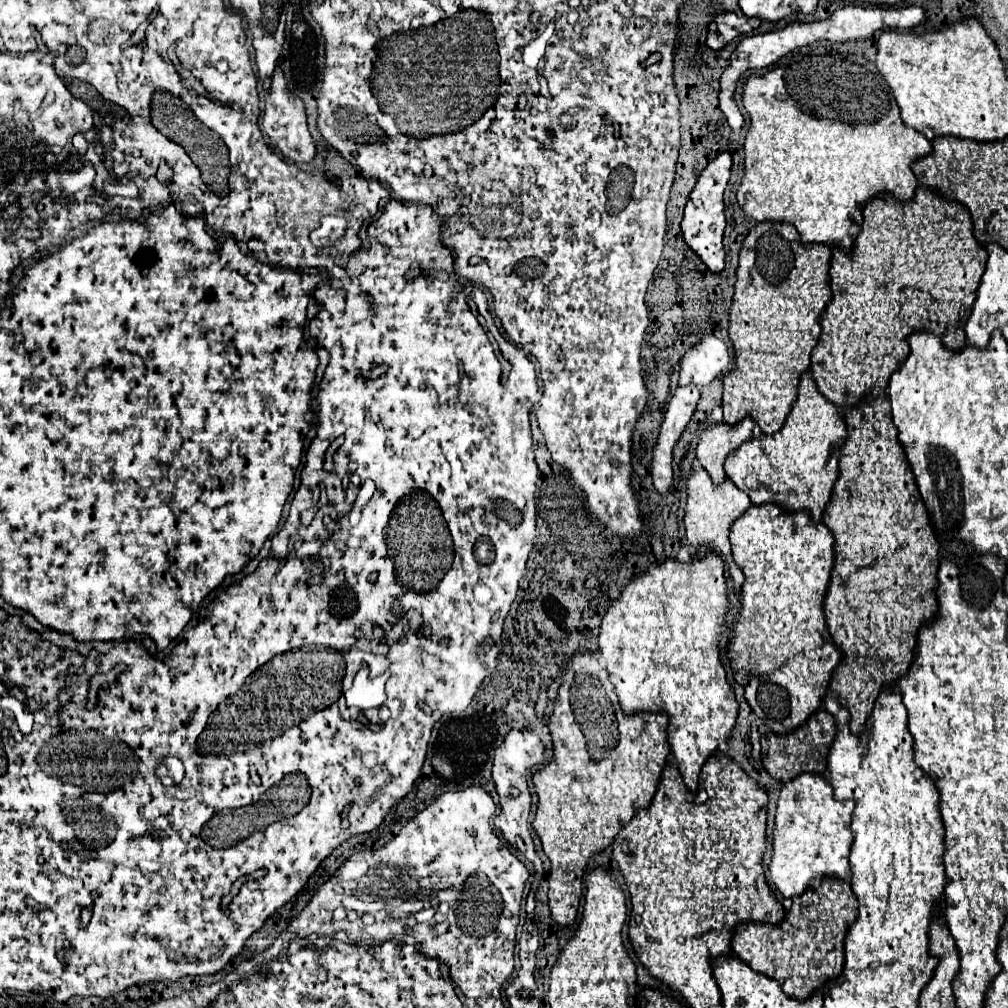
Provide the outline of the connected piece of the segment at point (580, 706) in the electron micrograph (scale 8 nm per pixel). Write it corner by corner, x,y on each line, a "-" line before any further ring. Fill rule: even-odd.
578,649
566,665
564,683
560,687
548,727
554,741
554,759
550,765
534,775
538,811
532,827
538,833
544,853
552,863
548,875
548,907
552,913
552,921
560,927
568,927
576,921
578,915
582,879
588,869
590,857
606,851
620,833
620,827
626,825
640,809
646,809
656,793
670,753
668,717
662,713
636,713
632,717
624,715
608,679
608,671
604,669
602,657
592,655
586,649

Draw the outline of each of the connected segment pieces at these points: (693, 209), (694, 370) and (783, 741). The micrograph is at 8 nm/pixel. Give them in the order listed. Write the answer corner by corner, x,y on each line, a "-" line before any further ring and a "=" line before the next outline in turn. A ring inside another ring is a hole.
720,153
708,167
700,173
696,187
690,193
690,201
686,203
684,209
684,219
682,219
682,235
684,241
700,255
700,259
708,265
712,273
720,273
724,269
724,245
722,245
722,235
724,235
724,201
722,193
728,185
730,179
730,167
732,167
732,157
730,153
=
710,335
694,345
680,361
680,385
704,387
728,371
728,347
722,339
=
818,709
808,721
788,735
764,735
762,737
762,765
776,781
792,781
802,773
824,775
828,771
828,753
836,739
838,727
834,715
826,709

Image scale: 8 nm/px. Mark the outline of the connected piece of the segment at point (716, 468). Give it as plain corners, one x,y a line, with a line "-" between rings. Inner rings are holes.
748,417
734,427
722,423
702,433
700,443
696,447
696,457
716,485
726,481
726,471
724,471
726,457
732,451
736,451
742,443
752,441
754,439
752,431
754,431
754,421

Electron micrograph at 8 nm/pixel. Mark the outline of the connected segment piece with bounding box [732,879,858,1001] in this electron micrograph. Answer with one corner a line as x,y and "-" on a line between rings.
818,879
800,897
792,899
792,907
780,925
738,925
732,951
754,971
776,979
788,997
804,1001
844,971
844,939
856,915
858,901
850,881

